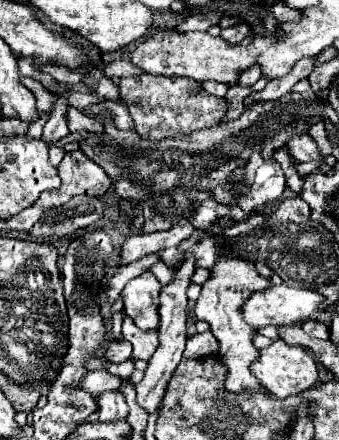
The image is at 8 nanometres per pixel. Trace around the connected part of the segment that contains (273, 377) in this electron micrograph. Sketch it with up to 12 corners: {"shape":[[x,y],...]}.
{"shape":[[276,340],[250,370],[276,398],[318,382],[304,346]]}

